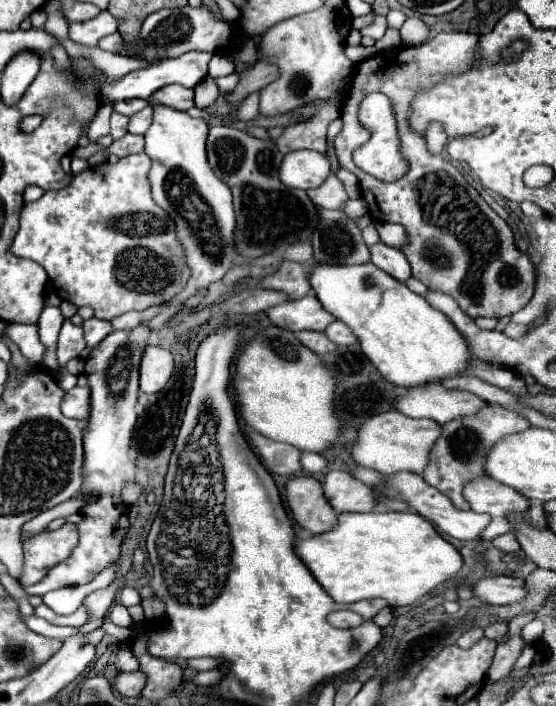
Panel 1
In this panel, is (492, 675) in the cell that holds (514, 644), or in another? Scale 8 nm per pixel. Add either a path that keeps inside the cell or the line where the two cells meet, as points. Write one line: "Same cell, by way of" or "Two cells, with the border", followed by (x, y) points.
Same cell, by way of (505, 663)

